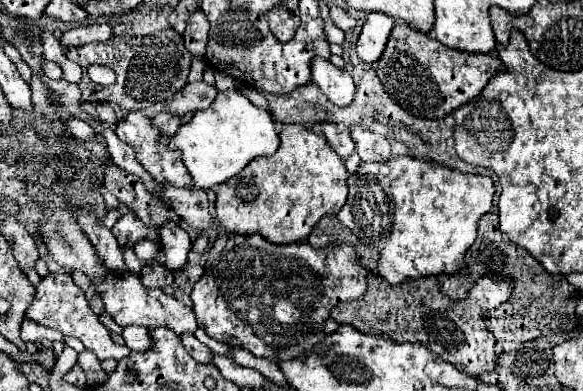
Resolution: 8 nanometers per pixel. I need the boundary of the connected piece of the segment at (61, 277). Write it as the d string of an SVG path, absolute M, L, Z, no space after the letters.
M48 272L42 278L42 282L36 286L36 296L28 308L28 318L34 320L36 324L60 330L64 336L74 336L74 338L82 340L84 346L98 356L98 360L106 360L106 358L122 360L126 354L130 354L128 346L120 346L120 344L112 342L110 332L100 324L98 316L92 312L88 300L86 300L84 292L78 290L78 286L74 284L74 280L68 272Z

